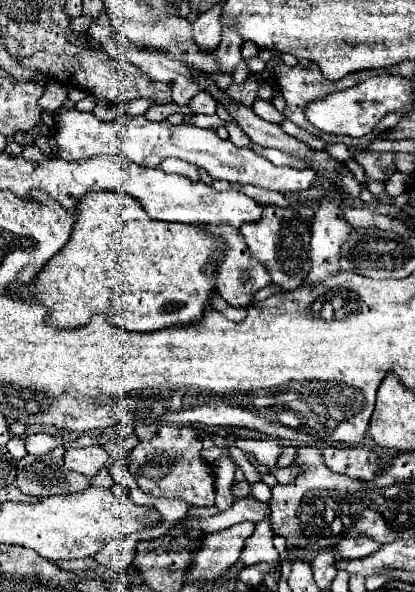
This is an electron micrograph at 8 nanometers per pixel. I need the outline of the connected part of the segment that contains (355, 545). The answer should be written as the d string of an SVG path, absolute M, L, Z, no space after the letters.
M357 537L357 539L341 539L341 543L337 543L337 553L343 559L361 559L373 551L377 551L381 547L381 543L367 539L367 537Z

